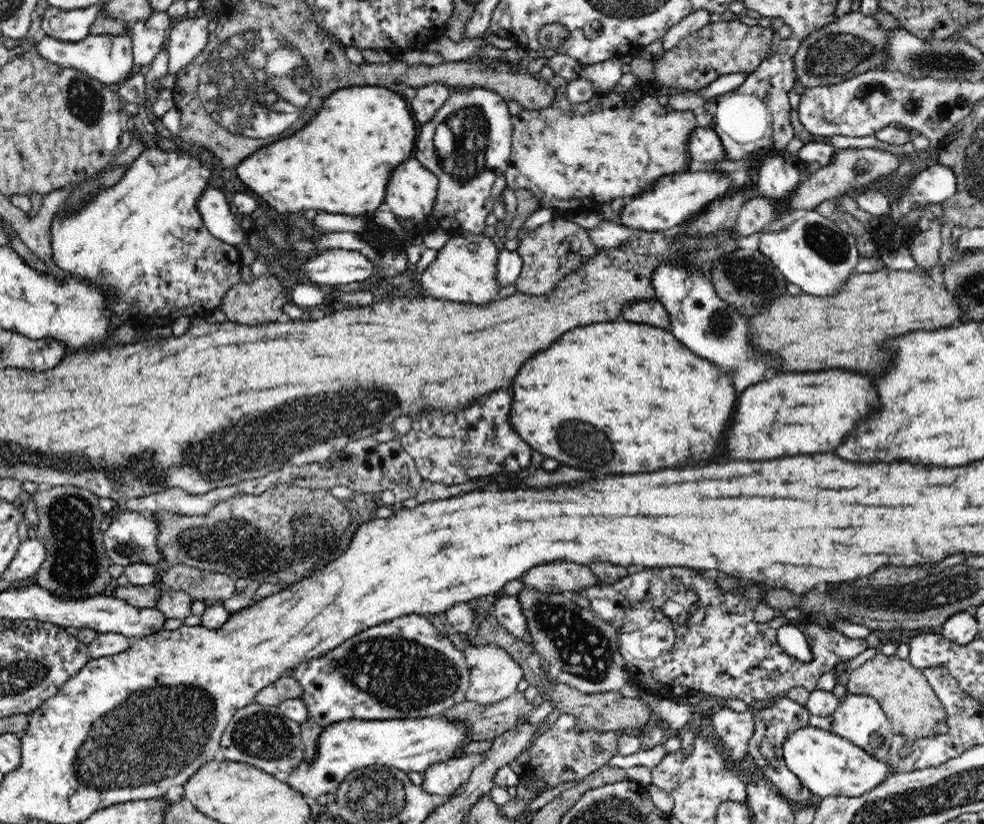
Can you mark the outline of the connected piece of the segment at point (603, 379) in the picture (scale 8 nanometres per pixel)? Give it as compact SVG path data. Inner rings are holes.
M598 322L592 326L580 326L566 334L562 334L548 350L534 354L528 362L522 364L520 372L512 382L512 406L508 412L508 423L530 448L543 456L554 458L559 463L574 466L580 470L598 472L602 479L604 474L636 474L636 472L654 472L664 468L674 468L680 464L694 464L704 460L714 460L714 456L722 454L724 430L732 418L732 410L738 398L738 392L732 384L728 373L722 371L712 362L698 357L686 348L670 331L635 322Z

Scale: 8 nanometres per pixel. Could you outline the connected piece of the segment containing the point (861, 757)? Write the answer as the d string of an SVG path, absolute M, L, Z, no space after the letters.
M808 725L791 733L784 740L782 758L800 784L821 798L834 795L860 796L889 776L889 766L885 761L868 755L846 738L816 726Z

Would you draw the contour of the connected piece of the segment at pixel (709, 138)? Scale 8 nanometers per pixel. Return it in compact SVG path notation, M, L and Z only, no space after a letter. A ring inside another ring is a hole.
M696 127L686 142L686 151L691 160L712 163L723 158L724 149L720 137L712 128Z

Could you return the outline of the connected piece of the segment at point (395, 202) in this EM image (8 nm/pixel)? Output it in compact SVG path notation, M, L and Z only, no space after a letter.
M408 158L398 164L384 186L384 206L402 218L420 221L432 210L432 198L436 198L438 177L418 162Z

